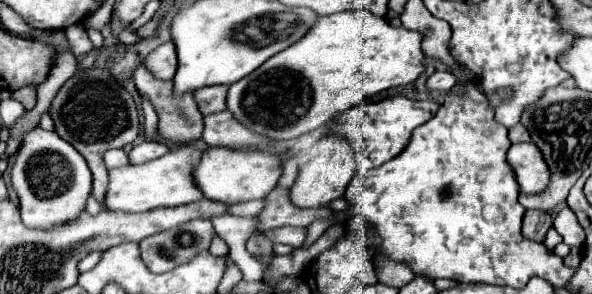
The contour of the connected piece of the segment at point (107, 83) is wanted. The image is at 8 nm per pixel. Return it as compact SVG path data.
M82 69L58 91L50 107L50 117L54 119L56 133L86 159L94 175L92 197L104 207L108 169L102 157L108 149L124 147L138 137L138 111L132 97L114 81L108 69Z

